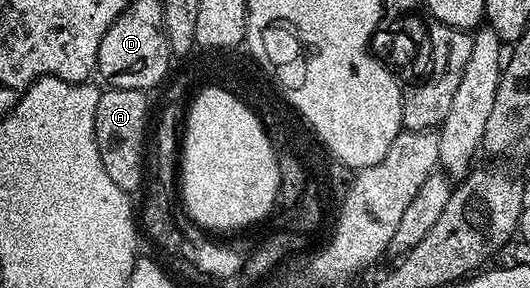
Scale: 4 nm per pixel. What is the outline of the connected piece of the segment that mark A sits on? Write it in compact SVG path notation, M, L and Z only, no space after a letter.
M109 87L101 91L96 111L96 141L102 166L106 166L106 174L110 174L114 186L129 194L135 194L140 183L141 188L145 183L144 131L148 128L148 100L144 96L147 95L138 88Z

